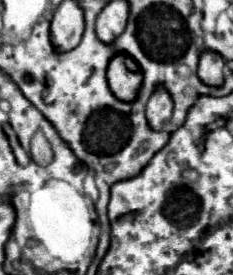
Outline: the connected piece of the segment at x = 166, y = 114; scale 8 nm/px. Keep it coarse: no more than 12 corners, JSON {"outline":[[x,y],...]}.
{"outline":[[156,88],[146,106],[152,130],[162,130],[172,118],[172,100]]}

